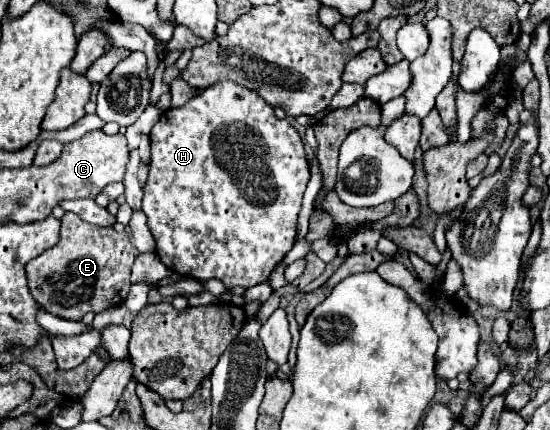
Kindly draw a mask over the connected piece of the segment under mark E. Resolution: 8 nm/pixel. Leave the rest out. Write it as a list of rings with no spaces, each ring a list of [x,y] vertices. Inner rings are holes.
[[[68,211],[62,217],[60,241],[36,259],[26,263],[28,287],[34,301],[44,311],[62,319],[82,321],[82,317],[90,311],[102,313],[110,307],[124,303],[130,289],[130,269],[136,255],[138,249],[132,245],[126,231],[118,233],[114,227],[90,225],[84,219],[80,219],[80,215]],[[52,277],[58,277],[54,285]]]

